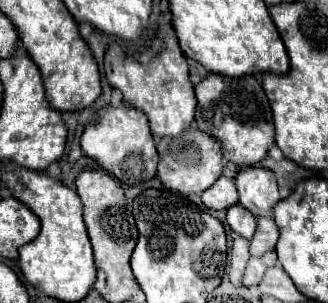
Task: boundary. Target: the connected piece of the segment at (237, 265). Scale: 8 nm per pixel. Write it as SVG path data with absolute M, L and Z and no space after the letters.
M237 236L237 238L233 240L233 246L231 246L229 274L243 274L247 260L249 260L249 240Z

